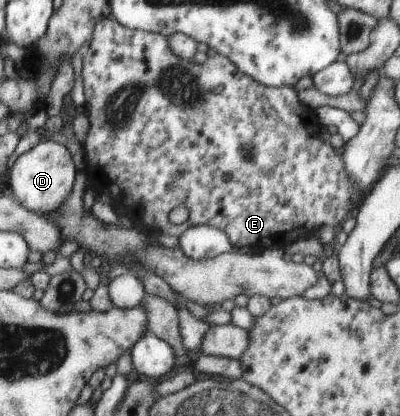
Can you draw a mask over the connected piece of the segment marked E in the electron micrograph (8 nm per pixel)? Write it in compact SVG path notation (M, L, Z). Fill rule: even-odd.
M111 16L102 18L94 26L91 40L83 50L81 76L87 102L86 114L89 119L87 138L83 144L87 187L105 192L115 200L115 203L123 205L130 221L139 228L150 231L151 234L159 232L179 238L191 226L207 225L223 230L235 249L245 248L245 246L250 246L256 251L283 249L299 238L311 237L322 226L330 225L340 229L349 211L354 204L359 204L356 202L362 198L357 188L349 182L343 156L337 154L329 142L319 139L323 126L318 122L315 110L299 101L294 87L289 85L270 87L261 84L243 74L226 56L217 54L209 57L204 63L181 60L170 49L168 37L155 32L121 26ZM219 86L221 92L214 92L214 89ZM179 206L188 209L187 220L177 225L169 223L169 213Z

